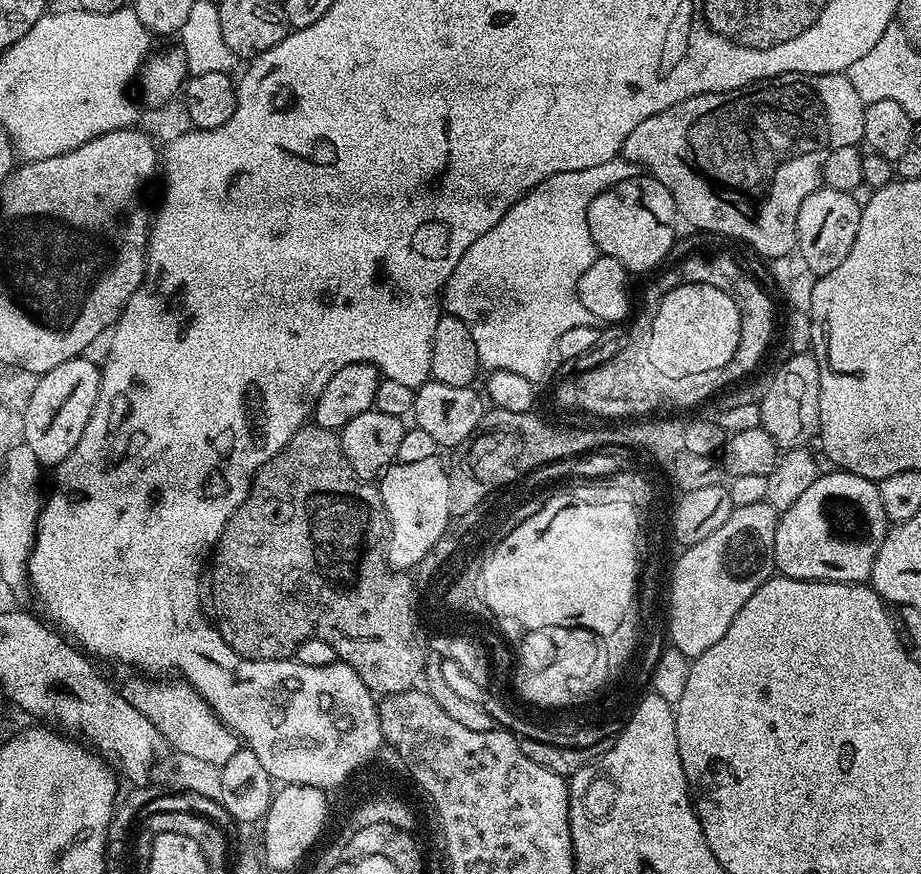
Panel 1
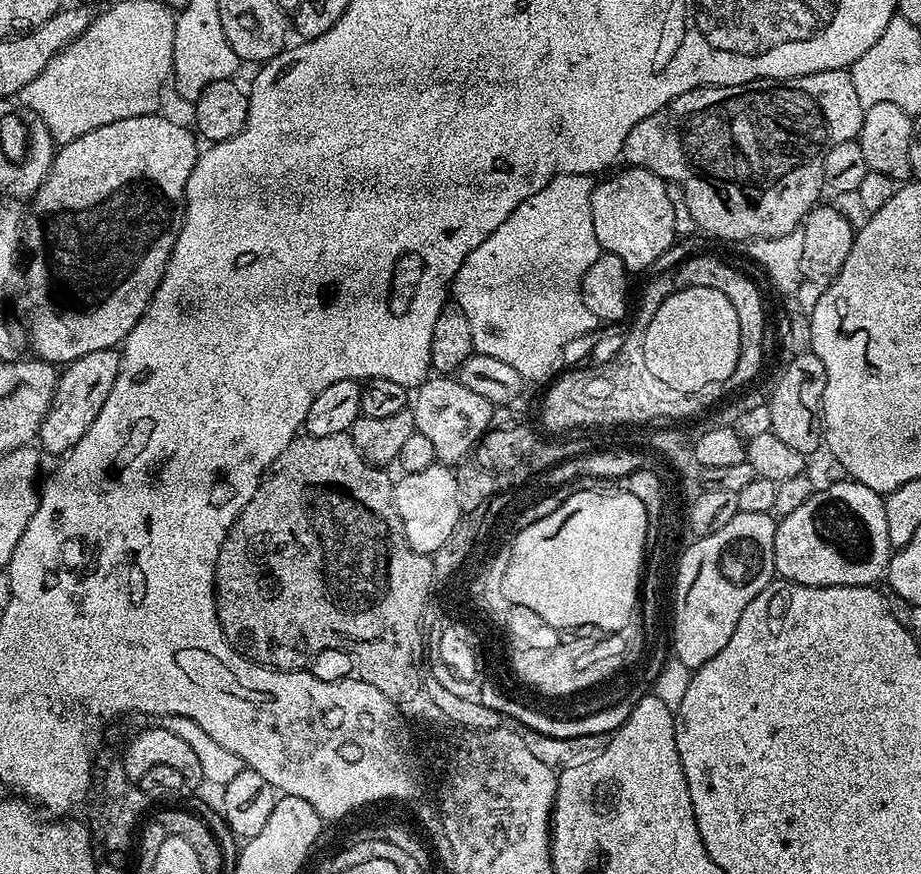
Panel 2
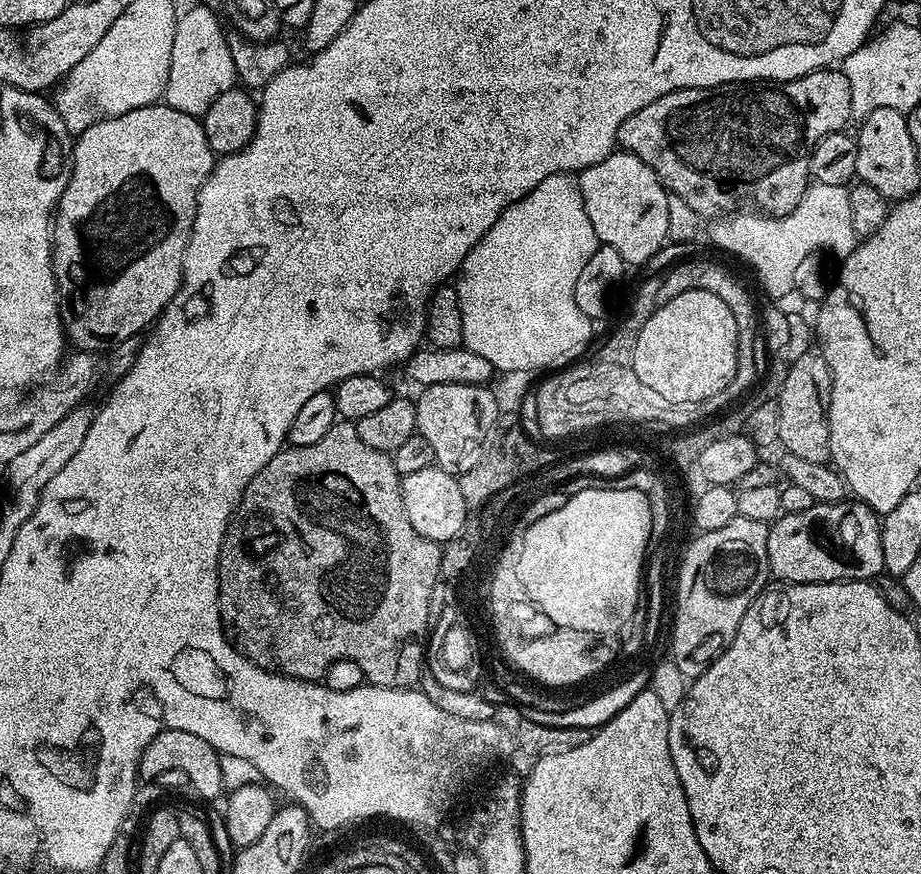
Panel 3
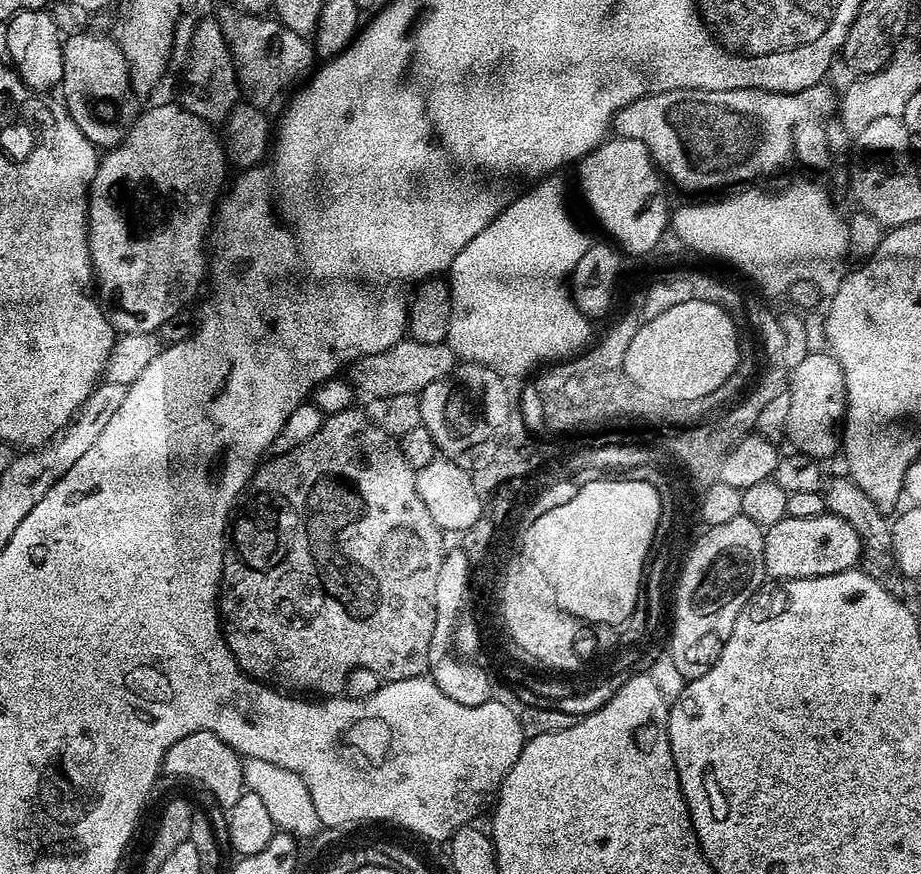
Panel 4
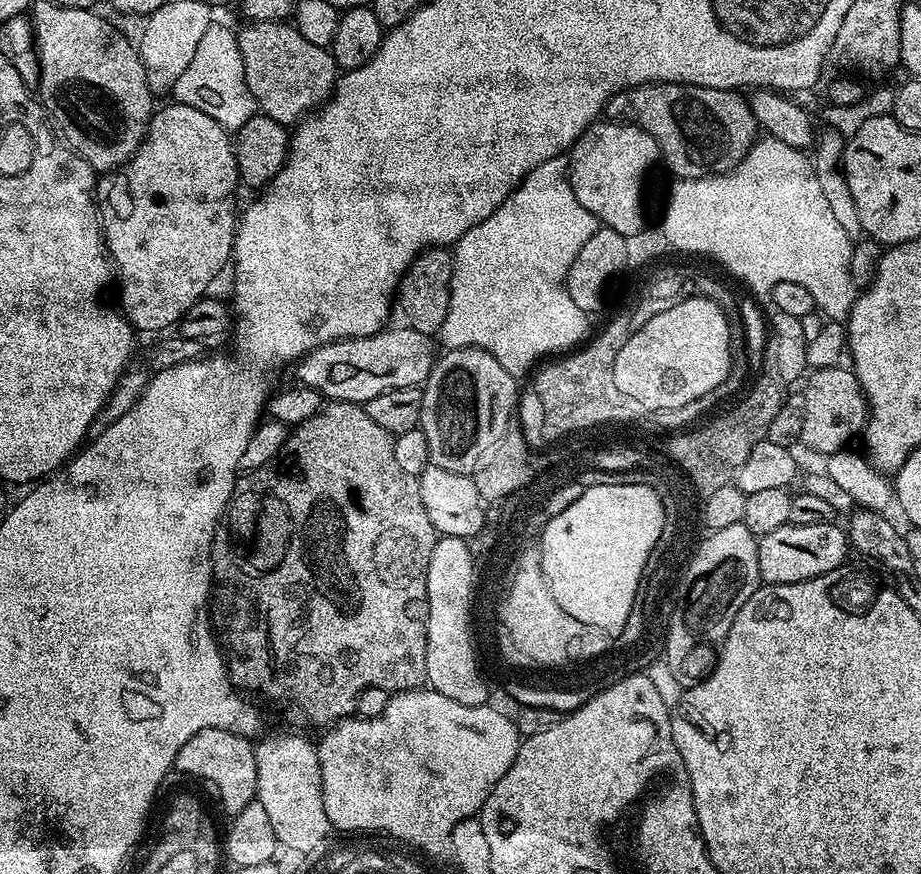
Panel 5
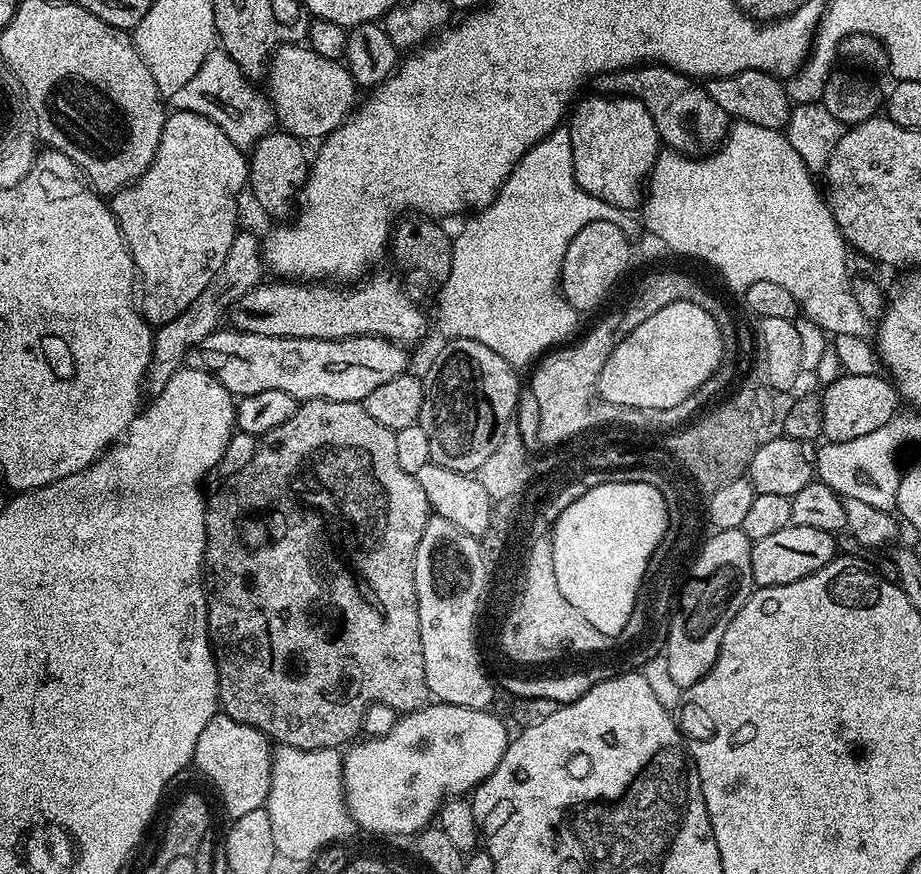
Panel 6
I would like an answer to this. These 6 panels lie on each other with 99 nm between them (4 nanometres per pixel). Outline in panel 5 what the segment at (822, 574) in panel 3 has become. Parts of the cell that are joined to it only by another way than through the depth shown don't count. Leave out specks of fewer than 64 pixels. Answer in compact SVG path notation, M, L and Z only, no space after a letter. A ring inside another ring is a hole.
M839 523L822 526L787 524L758 540L758 570L766 584L793 584L818 578L830 570L841 567L850 553L848 533Z

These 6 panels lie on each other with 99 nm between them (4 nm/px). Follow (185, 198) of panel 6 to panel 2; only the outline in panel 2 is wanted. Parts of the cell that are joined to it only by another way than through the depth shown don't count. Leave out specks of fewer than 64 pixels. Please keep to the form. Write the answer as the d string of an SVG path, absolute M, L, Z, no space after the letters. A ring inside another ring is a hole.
M161 114L139 116L138 118L122 118L122 122L110 122L110 126L98 126L98 130L90 130L90 134L82 134L82 138L74 138L74 142L61 144L52 158L52 165L42 182L42 186L30 201L30 212L36 215L40 223L40 236L32 240L32 265L28 268L28 289L16 300L16 312L28 331L28 344L39 359L57 366L67 366L73 360L91 354L94 350L106 350L123 345L124 340L134 330L138 318L142 318L152 301L154 290L164 277L164 271L174 250L174 242L180 233L184 221L184 191L190 178L190 170L194 170L198 147L197 137L193 129L183 128L167 121Z

